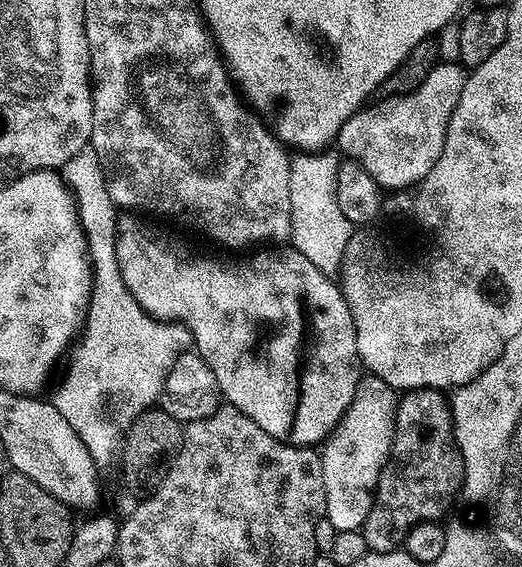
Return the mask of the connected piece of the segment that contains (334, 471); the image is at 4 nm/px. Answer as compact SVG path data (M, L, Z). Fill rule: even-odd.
M365 375L354 390L354 398L336 431L323 441L320 461L326 482L326 519L334 522L337 532L360 530L370 514L376 483L384 463L392 455L397 399L397 389L382 382L382 378Z

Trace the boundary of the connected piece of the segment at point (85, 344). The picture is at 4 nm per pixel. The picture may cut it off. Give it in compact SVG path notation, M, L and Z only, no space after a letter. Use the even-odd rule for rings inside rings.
M91 150L74 154L74 158L70 158L70 162L63 166L62 179L75 201L76 213L88 243L88 259L92 266L92 294L88 298L82 331L66 356L68 369L65 370L56 393L50 396L50 401L73 427L74 434L85 444L94 464L103 466L110 463L115 456L117 459L122 441L134 418L138 418L138 414L142 414L159 401L170 366L174 366L178 357L193 347L192 334L179 322L159 320L150 315L126 286L120 273L120 262L116 257L118 209L110 198L110 190L106 186L106 177L104 169L100 167L98 154Z

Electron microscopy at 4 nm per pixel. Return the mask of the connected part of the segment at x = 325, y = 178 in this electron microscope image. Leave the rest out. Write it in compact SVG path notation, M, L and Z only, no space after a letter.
M300 150L291 157L290 166L291 247L306 254L306 258L310 258L310 262L314 262L318 270L329 274L339 273L348 244L354 239L354 225L338 207L336 172L340 169L342 160L335 151L333 152Z

